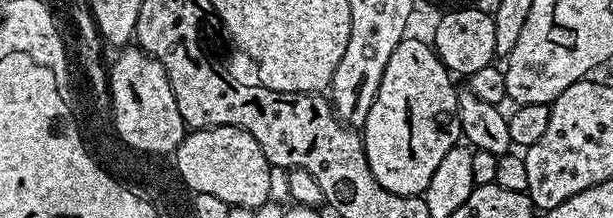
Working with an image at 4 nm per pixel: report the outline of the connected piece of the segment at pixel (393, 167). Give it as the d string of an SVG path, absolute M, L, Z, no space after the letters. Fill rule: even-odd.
M413 35L403 37L396 51L392 51L392 59L388 59L388 67L384 67L384 79L380 79L380 91L376 91L372 111L368 111L368 119L360 127L368 167L372 167L372 175L380 187L399 197L425 194L432 175L436 175L436 167L440 167L440 159L455 149L462 137L458 118L459 90L454 89L453 80L455 78L433 48L427 42L425 45L417 41Z

